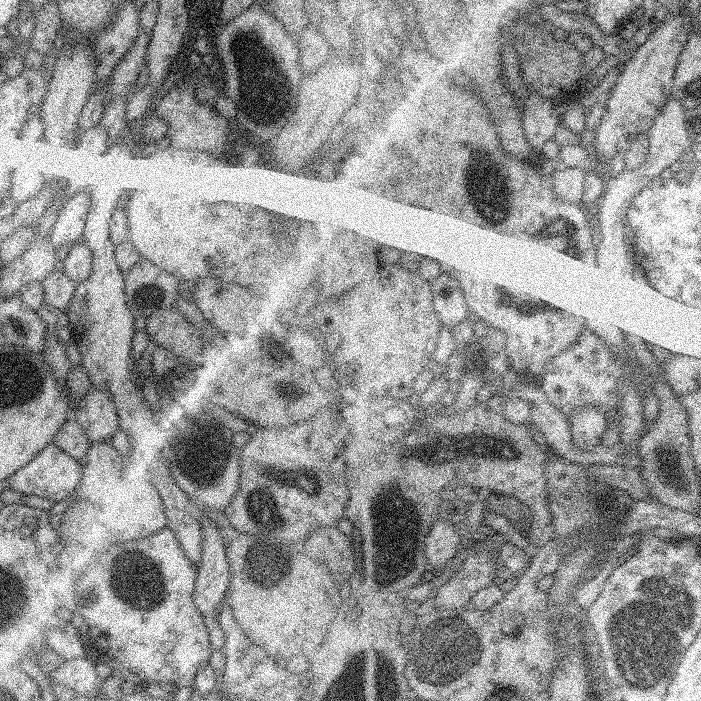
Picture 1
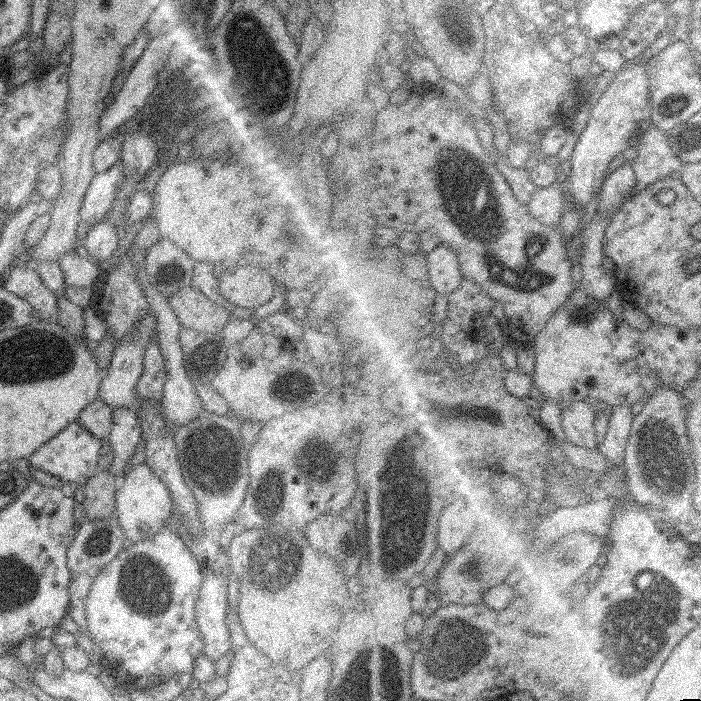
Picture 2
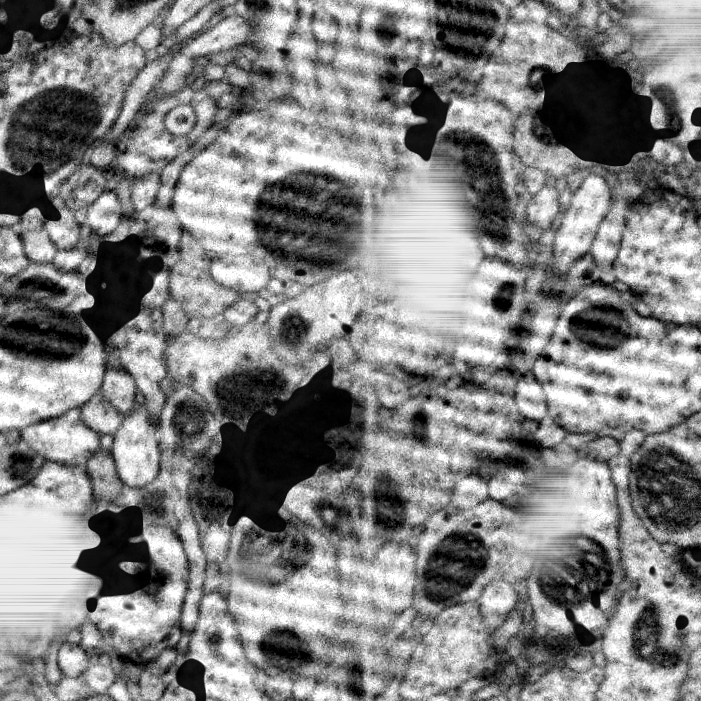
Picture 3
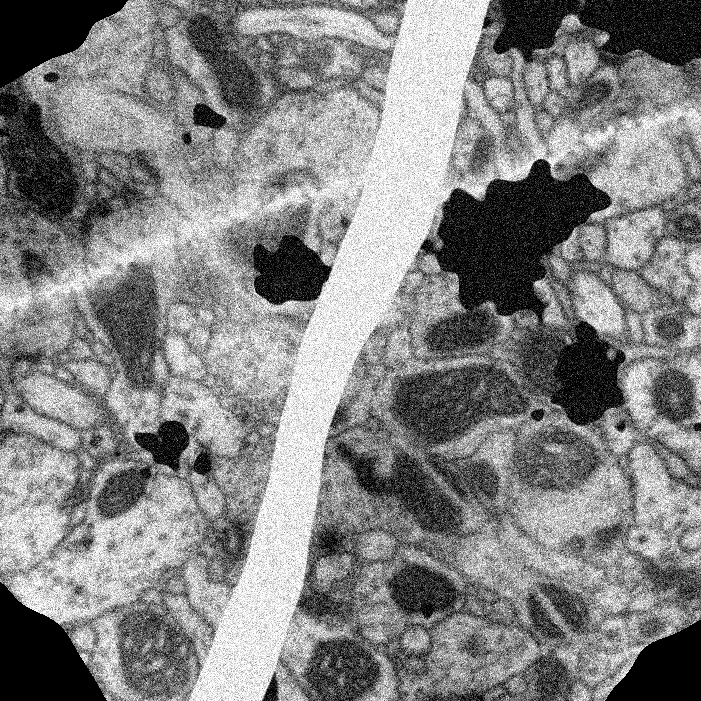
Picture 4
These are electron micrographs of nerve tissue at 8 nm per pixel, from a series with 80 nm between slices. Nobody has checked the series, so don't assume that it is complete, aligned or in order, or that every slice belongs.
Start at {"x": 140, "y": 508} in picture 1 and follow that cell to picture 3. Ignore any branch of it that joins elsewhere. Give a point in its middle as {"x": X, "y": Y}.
{"x": 135, "y": 449}

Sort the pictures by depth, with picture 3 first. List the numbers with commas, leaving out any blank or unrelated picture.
3, 4, 2, 1

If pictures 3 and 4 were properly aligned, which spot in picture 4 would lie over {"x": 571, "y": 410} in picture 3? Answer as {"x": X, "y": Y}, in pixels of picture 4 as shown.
{"x": 187, "y": 537}

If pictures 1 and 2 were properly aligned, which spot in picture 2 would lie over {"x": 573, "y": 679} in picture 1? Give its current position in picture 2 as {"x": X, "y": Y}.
{"x": 576, "y": 687}

